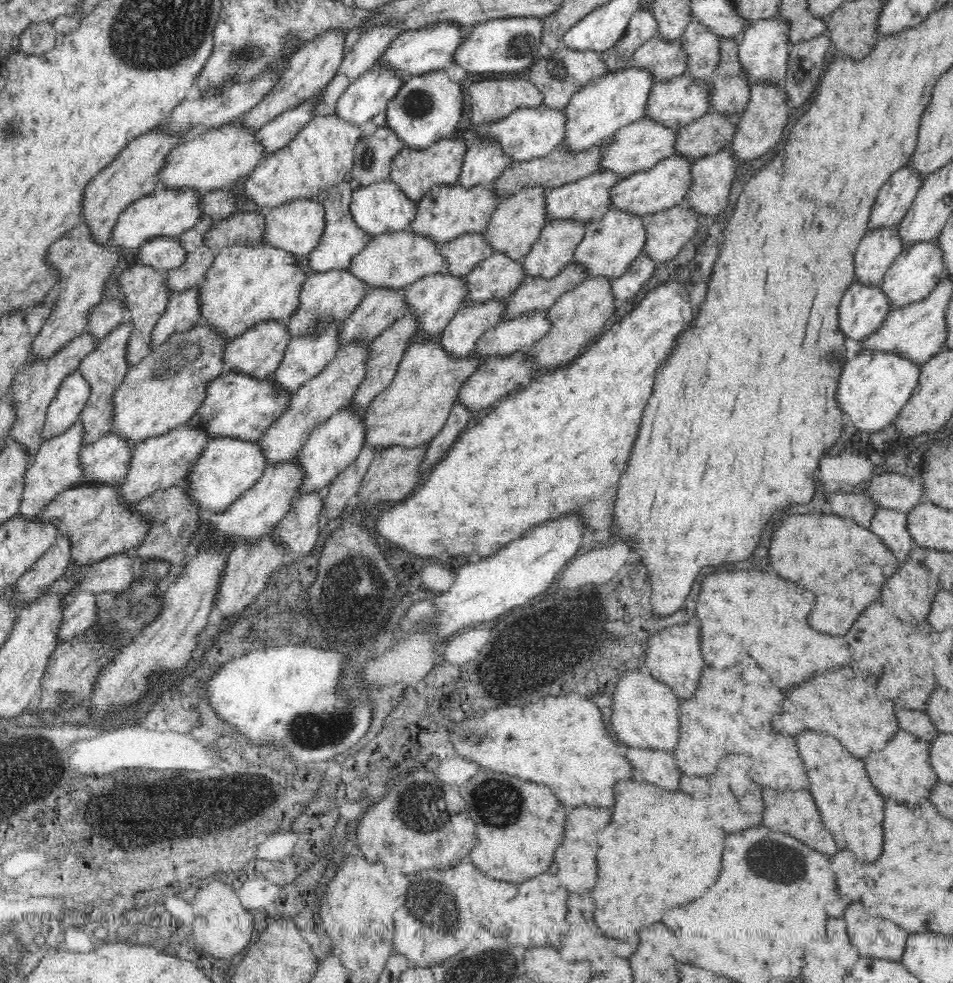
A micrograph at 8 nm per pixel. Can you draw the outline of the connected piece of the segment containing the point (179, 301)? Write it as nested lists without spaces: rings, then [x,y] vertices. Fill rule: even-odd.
[[[199,284],[169,296],[166,312],[152,331],[153,350],[171,335],[190,330],[201,321],[201,301],[198,299]]]

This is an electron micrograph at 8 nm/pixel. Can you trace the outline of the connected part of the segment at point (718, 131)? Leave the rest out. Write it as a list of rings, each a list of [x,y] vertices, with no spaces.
[[[710,110],[706,115],[684,125],[677,132],[677,152],[697,160],[722,151],[737,131],[738,116],[721,115]]]

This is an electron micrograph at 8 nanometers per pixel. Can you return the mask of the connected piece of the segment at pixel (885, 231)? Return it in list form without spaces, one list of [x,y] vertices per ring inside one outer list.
[[[896,226],[868,230],[857,246],[855,253],[854,281],[867,286],[880,286],[886,271],[892,266],[896,256],[903,252]]]

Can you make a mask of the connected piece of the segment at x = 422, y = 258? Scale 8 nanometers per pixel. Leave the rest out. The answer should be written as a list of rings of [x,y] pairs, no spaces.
[[[407,229],[372,236],[367,248],[353,258],[348,269],[364,282],[369,290],[381,290],[383,287],[389,287],[391,290],[391,288],[407,288],[424,276],[447,272],[447,262],[442,256],[439,243],[429,236],[418,235]]]

